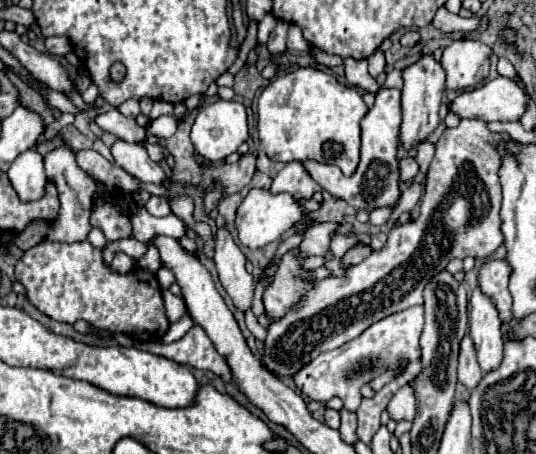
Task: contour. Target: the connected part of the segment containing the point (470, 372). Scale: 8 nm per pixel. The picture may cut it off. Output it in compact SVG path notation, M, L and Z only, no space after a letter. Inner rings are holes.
M466 335L460 343L460 359L458 359L458 381L466 387L466 389L474 389L480 379L482 379L484 371L478 365L478 357L476 357L476 347L470 335Z

